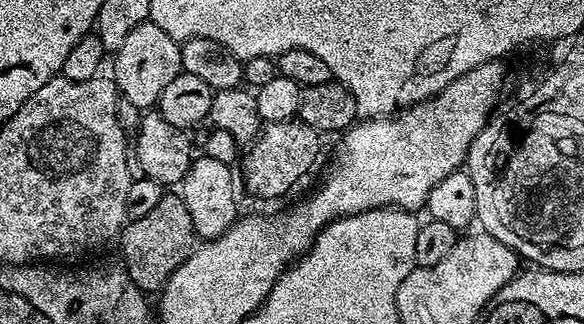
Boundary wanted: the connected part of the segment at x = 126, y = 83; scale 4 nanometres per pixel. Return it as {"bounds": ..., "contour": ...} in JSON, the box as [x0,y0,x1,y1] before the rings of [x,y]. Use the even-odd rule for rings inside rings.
{"bounds":[110,19,182,111],"contour":[[[151,19],[142,22],[126,39],[122,39],[120,48],[115,50],[116,62],[110,70],[116,88],[121,96],[130,100],[136,108],[148,111],[159,102],[162,91],[182,72],[180,67],[181,42],[175,41],[162,27],[158,27]]]}

